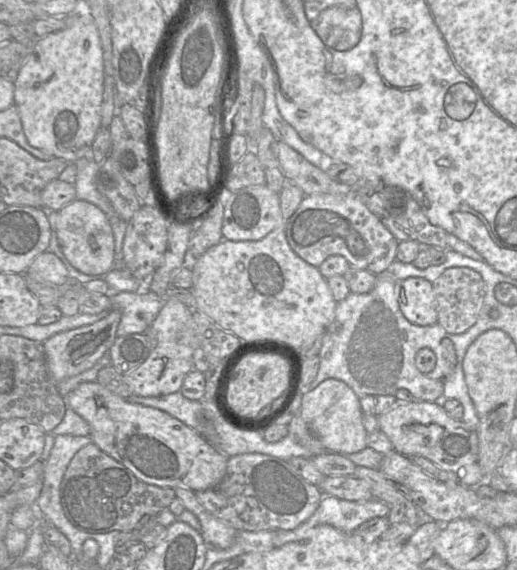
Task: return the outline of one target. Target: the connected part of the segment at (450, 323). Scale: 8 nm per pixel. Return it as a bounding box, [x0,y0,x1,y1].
[432,267,486,334]

